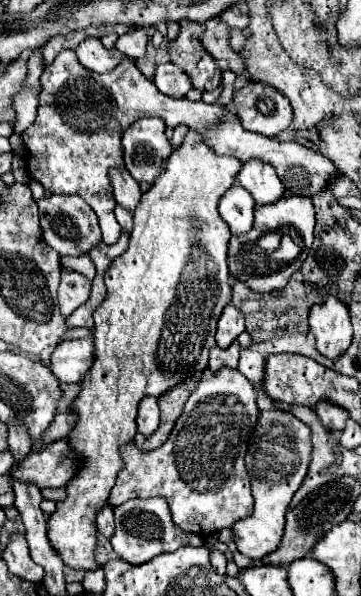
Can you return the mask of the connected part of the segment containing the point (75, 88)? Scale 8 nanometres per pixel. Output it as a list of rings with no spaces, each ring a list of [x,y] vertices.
[[[62,50],[54,62],[44,68],[40,84],[42,90],[38,96],[38,116],[22,132],[22,140],[26,144],[24,168],[28,176],[40,182],[46,192],[76,194],[86,204],[90,204],[98,216],[104,244],[114,244],[122,232],[114,216],[116,200],[112,194],[108,170],[124,170],[122,134],[130,124],[144,116],[158,116],[168,128],[186,124],[190,130],[198,132],[198,136],[216,154],[228,154],[240,162],[256,158],[272,164],[288,196],[320,194],[334,176],[340,176],[334,162],[326,160],[326,156],[320,152],[310,150],[298,142],[282,142],[278,138],[246,132],[238,124],[238,118],[218,104],[164,96],[128,58],[124,58],[112,72],[96,74],[78,62],[74,50]]]

